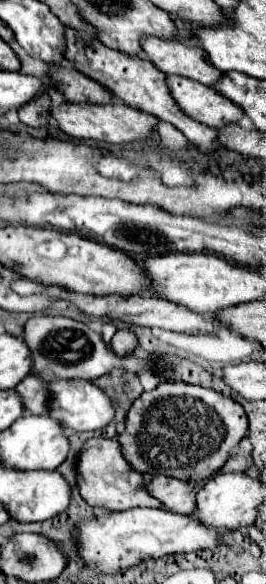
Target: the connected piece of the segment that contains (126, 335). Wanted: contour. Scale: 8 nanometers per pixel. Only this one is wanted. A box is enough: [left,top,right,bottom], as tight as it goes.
[111,329,139,355]

